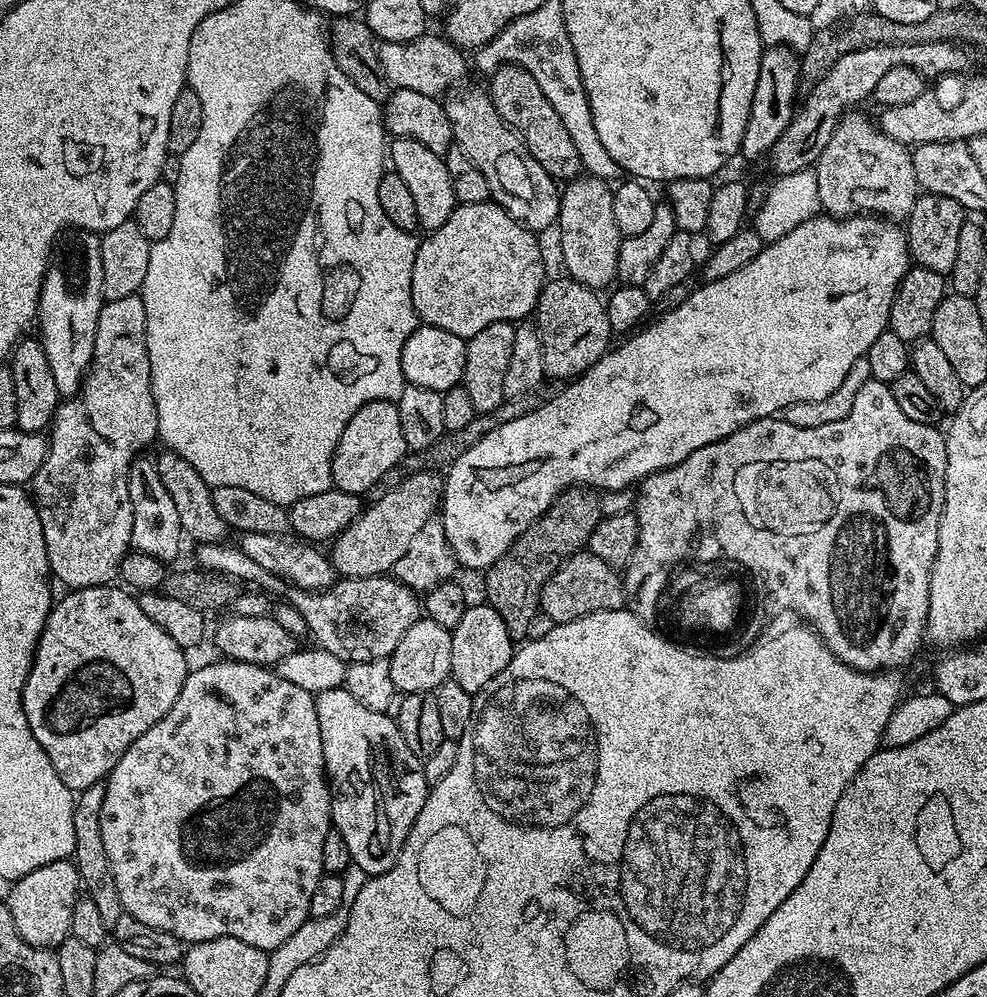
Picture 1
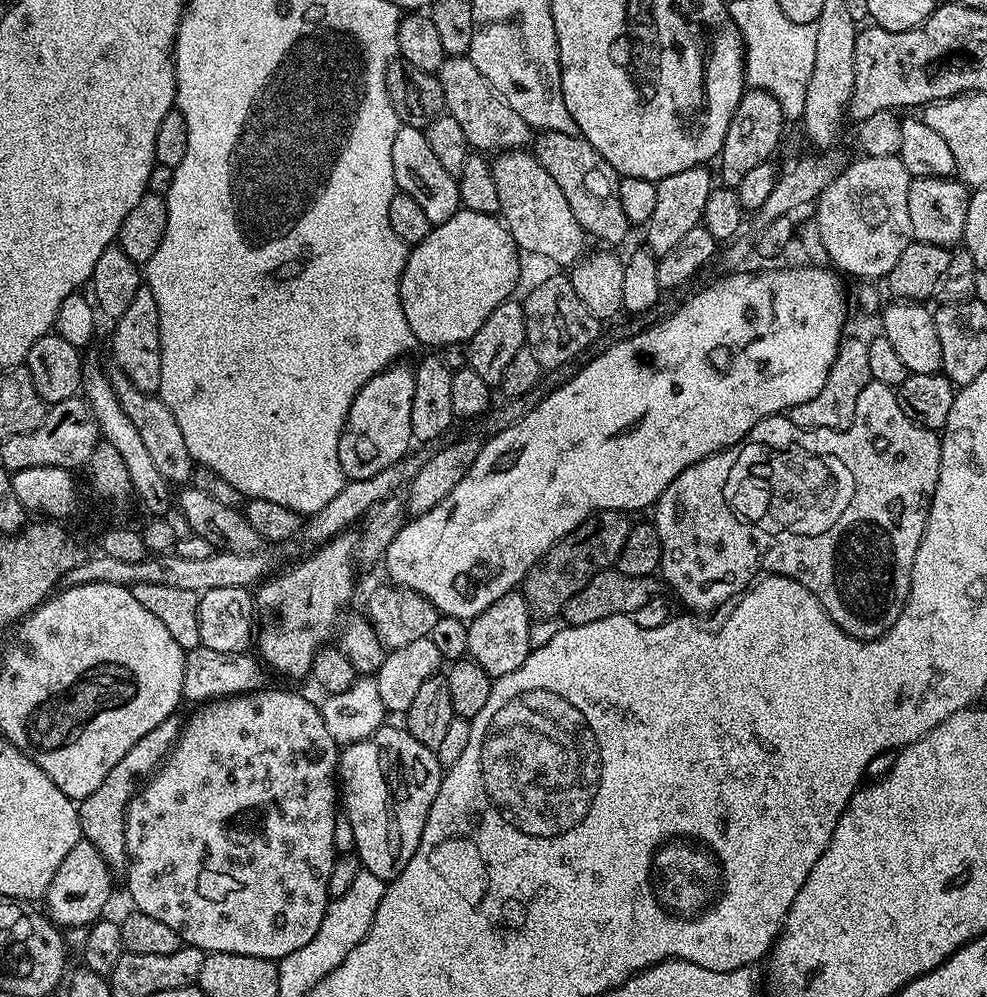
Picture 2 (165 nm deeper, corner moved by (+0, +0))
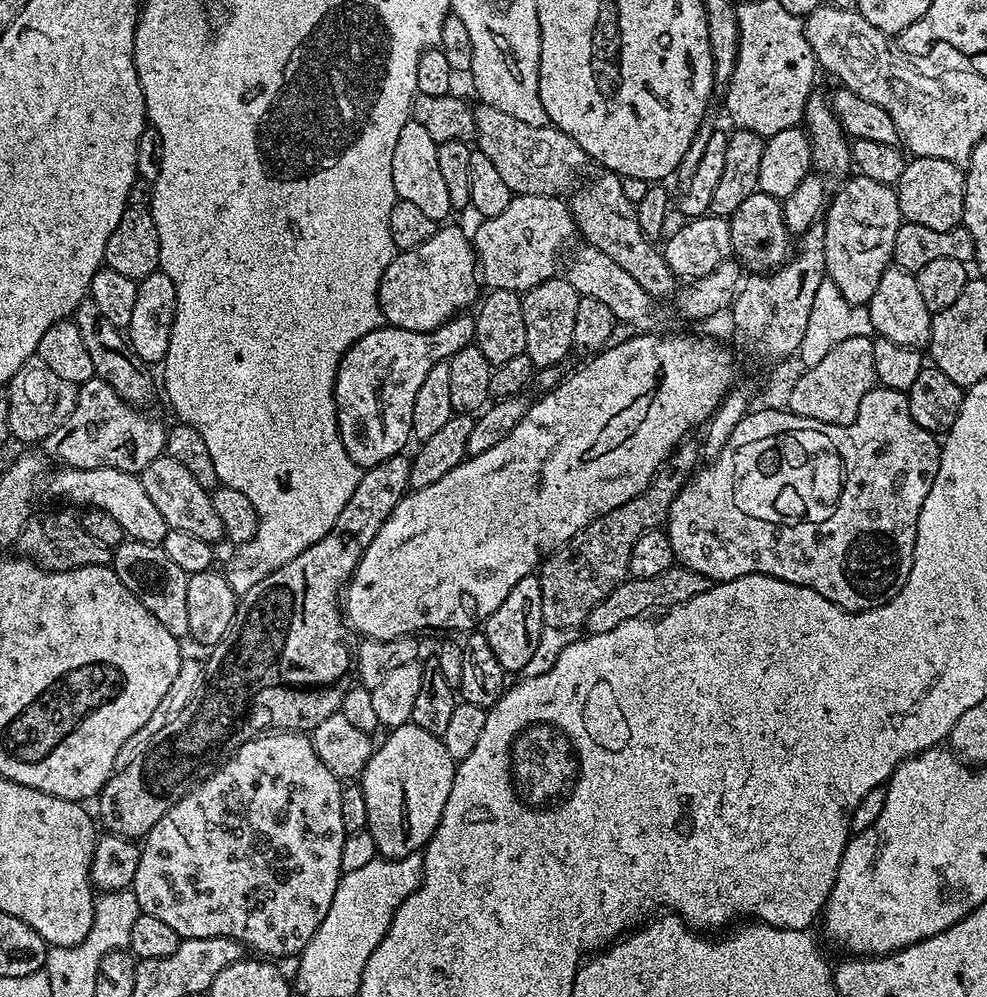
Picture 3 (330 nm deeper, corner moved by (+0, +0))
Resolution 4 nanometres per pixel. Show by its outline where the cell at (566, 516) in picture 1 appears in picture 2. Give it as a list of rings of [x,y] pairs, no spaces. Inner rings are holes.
[[[598,512],[587,518],[566,538],[557,542],[526,574],[522,591],[533,621],[560,616],[566,602],[594,578],[594,574],[613,567],[626,546],[630,520],[623,512]]]

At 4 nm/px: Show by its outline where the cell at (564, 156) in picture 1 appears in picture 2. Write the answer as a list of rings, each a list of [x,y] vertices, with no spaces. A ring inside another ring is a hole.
[[[541,131],[535,137],[535,144],[536,161],[544,167],[546,174],[550,174],[550,178],[554,178],[554,182],[558,182],[558,190],[566,194],[566,202],[570,202],[570,210],[584,227],[585,233],[591,239],[593,236],[601,240],[604,246],[622,243],[628,236],[630,225],[622,210],[622,202],[618,199],[621,177],[614,166],[610,166],[610,162],[606,162],[606,158],[602,158],[602,154],[598,154],[598,150],[579,134],[571,136]]]

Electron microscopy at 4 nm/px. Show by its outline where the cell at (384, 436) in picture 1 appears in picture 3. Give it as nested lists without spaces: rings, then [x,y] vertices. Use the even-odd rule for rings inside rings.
[[[457,314],[432,332],[381,326],[348,348],[336,371],[336,421],[340,441],[361,470],[378,466],[386,458],[401,455],[413,439],[412,419],[418,386],[436,364],[453,356],[460,342],[476,335],[476,317]]]

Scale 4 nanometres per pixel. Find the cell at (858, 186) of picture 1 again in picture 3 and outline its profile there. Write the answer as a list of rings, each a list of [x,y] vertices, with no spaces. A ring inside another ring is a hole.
[[[859,174],[841,184],[844,185],[834,192],[822,217],[826,276],[838,286],[848,304],[866,306],[874,298],[882,274],[893,263],[894,242],[902,223],[900,207],[893,185],[873,182]]]

